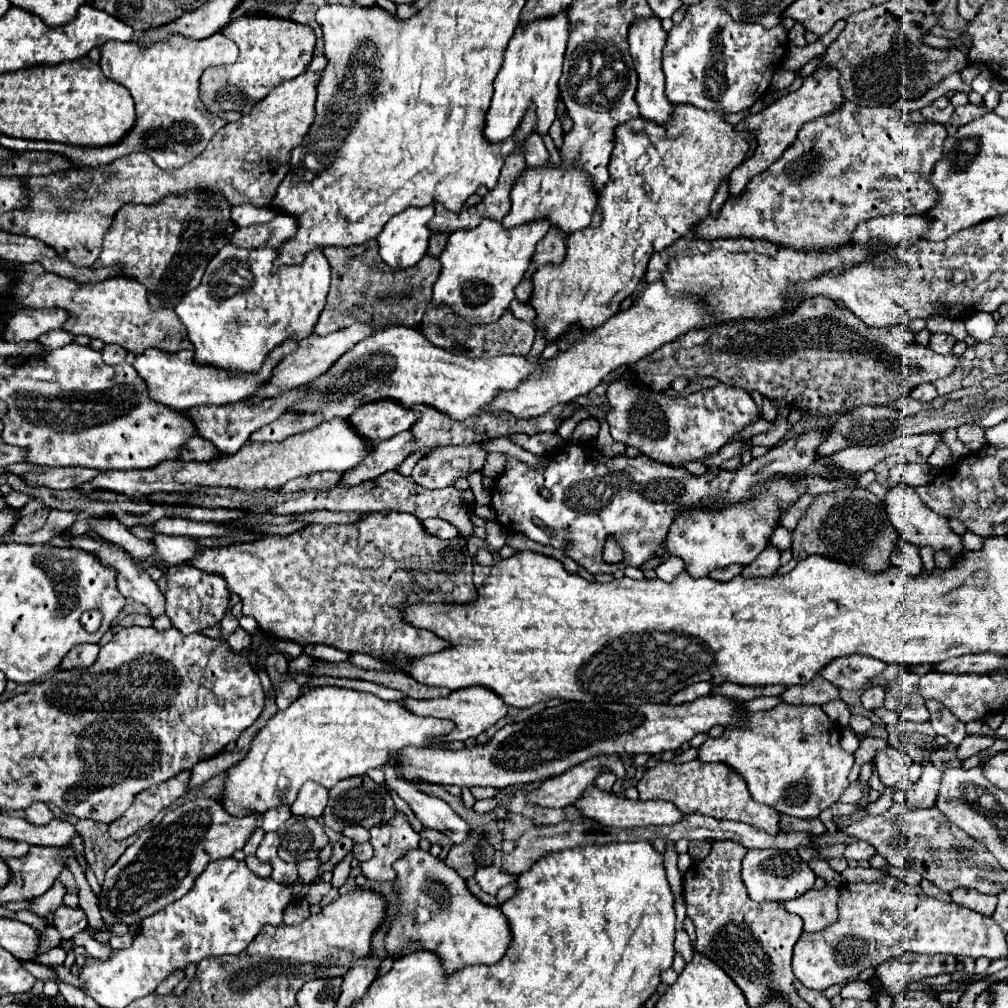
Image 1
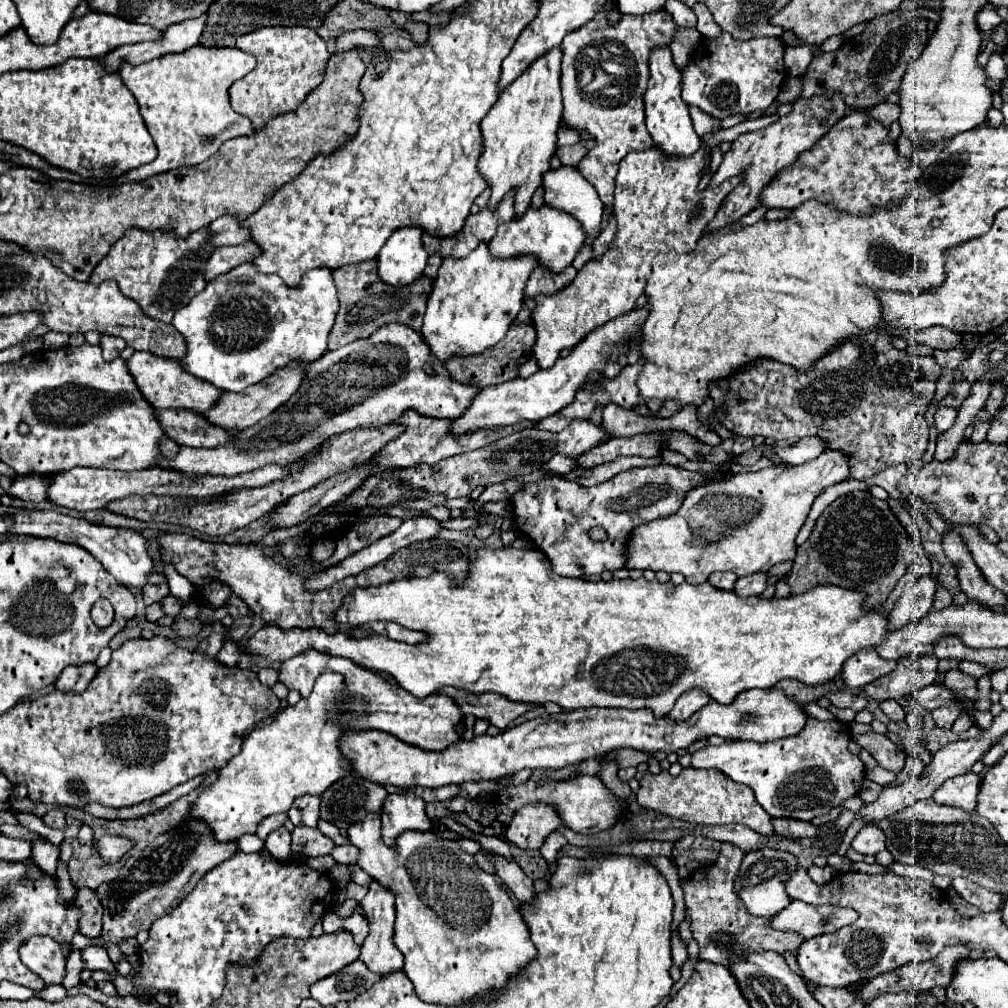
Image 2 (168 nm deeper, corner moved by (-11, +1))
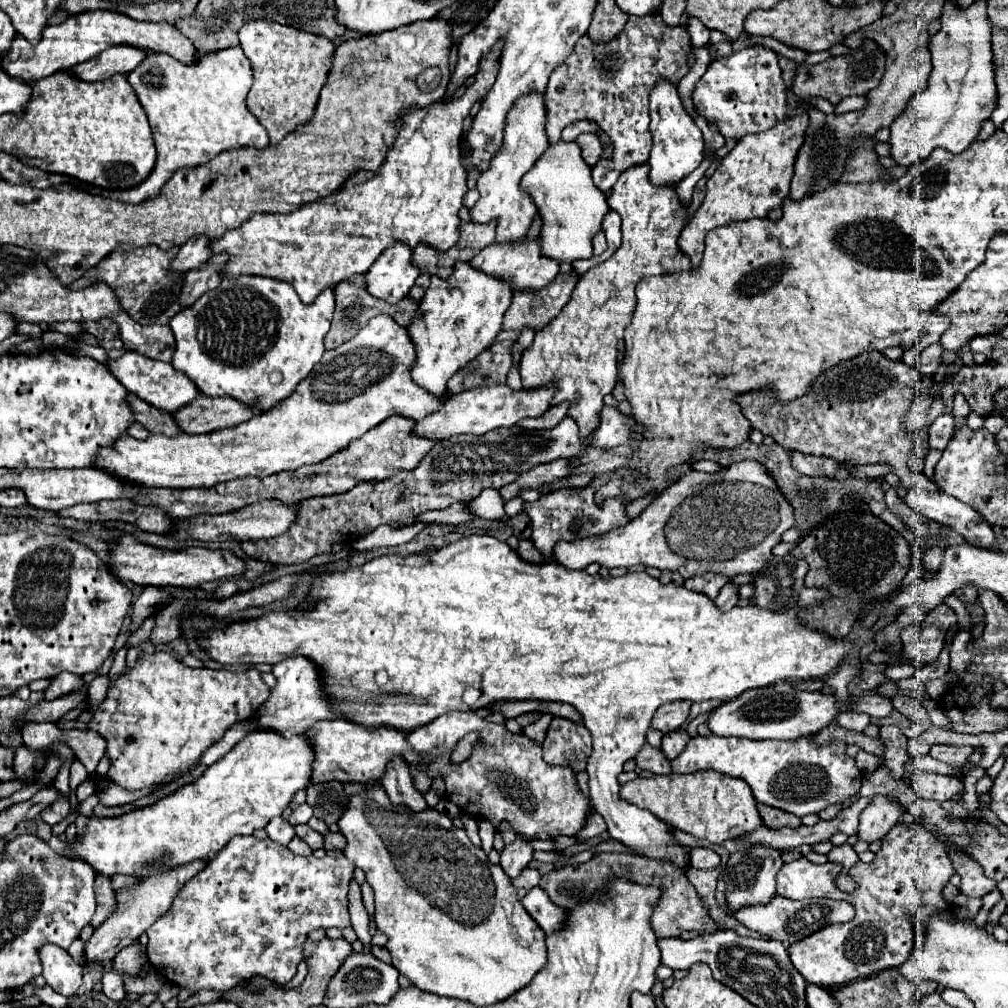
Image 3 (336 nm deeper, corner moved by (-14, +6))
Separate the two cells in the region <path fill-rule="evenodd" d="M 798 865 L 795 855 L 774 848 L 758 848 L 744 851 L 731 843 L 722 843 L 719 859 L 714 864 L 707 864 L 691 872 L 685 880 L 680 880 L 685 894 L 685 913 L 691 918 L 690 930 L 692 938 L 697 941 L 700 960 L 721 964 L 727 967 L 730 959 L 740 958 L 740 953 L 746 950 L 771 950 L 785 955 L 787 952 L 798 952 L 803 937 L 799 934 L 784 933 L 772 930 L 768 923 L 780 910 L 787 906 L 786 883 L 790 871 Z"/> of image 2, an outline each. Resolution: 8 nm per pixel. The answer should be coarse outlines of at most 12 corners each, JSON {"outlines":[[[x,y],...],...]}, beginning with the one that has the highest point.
{"outlines":[[[746,851],[680,880],[700,960],[797,953],[799,934],[752,917],[734,891]],[[784,850],[746,851],[734,891],[752,917],[773,918],[790,901]]]}

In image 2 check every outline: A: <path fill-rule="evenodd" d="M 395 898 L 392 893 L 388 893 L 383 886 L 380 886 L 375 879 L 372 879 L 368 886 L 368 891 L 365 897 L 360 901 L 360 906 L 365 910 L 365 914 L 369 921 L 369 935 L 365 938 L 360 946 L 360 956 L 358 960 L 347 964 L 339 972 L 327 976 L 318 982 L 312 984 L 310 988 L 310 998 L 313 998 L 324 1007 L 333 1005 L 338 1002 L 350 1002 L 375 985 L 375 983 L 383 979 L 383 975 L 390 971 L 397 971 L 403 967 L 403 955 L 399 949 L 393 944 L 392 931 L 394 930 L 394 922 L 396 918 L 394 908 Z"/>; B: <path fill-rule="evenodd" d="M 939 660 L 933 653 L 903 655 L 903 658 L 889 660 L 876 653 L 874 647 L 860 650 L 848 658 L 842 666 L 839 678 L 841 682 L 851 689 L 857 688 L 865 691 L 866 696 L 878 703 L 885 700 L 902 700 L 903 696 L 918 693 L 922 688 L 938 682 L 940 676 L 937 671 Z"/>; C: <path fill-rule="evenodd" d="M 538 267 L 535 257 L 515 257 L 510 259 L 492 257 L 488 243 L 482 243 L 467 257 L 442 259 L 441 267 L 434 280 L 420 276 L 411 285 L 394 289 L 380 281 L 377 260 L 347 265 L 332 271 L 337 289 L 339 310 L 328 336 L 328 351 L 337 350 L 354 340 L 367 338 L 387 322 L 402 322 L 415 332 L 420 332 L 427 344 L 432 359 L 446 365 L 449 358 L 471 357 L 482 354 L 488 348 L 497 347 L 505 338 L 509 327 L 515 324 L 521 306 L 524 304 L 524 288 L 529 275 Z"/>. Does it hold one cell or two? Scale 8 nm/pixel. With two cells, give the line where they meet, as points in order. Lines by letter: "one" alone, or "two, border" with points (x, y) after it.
A: two, border (359, 959), (371, 970), (382, 975)
B: two, border (897, 661), (891, 671), (867, 682), (862, 688)
C: two, border (432, 281), (430, 291), (426, 297), (420, 331)

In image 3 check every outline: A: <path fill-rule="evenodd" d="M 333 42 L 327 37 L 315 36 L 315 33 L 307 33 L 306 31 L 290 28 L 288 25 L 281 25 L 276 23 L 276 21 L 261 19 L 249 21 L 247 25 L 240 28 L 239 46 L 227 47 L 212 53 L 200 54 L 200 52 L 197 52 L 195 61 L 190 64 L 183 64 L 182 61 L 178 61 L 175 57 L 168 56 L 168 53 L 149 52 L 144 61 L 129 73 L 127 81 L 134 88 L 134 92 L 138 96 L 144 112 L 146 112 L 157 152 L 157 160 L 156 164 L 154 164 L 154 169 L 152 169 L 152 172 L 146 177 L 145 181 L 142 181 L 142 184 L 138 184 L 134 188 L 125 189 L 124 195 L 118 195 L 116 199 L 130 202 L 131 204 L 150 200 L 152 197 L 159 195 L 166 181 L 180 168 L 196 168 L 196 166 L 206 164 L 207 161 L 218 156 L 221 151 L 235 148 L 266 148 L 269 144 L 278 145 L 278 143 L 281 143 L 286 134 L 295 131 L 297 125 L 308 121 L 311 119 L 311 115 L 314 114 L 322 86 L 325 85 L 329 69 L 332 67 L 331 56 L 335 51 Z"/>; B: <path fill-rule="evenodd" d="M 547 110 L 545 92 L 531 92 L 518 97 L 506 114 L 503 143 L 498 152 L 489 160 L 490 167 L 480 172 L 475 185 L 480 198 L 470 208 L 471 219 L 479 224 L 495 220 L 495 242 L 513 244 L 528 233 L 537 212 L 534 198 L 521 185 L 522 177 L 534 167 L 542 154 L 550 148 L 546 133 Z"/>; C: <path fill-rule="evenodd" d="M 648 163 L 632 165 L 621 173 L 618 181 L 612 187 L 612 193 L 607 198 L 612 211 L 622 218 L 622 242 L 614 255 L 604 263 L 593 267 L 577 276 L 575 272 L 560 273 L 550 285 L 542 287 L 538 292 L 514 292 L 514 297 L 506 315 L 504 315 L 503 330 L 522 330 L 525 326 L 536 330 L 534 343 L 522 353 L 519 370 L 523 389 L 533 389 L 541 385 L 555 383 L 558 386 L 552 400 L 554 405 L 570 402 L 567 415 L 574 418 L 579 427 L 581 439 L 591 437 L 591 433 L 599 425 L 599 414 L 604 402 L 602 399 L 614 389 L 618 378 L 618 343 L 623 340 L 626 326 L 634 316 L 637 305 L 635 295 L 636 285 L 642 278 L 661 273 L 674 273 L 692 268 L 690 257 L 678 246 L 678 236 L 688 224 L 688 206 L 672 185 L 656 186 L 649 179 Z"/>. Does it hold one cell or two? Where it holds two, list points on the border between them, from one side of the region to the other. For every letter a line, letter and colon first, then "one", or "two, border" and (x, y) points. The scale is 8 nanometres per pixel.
A: two, border (239, 45), (253, 69), (252, 83), (245, 95), (245, 105), (266, 131), (269, 143)
B: one
C: two, border (578, 276), (569, 299), (561, 307), (560, 311), (536, 330)

